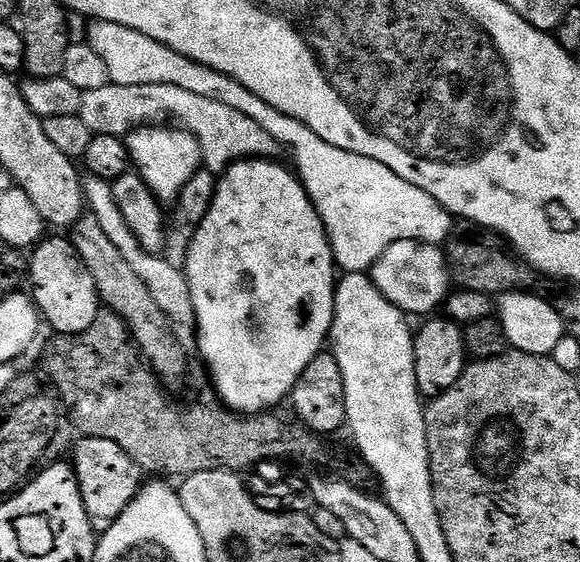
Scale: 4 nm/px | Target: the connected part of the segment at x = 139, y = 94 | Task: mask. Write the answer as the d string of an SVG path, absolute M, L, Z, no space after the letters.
M128 84L88 90L82 96L81 115L84 124L93 134L107 134L122 138L141 130L144 126L173 124L175 127L194 134L202 149L202 160L205 169L221 176L233 162L245 162L248 158L274 160L279 157L280 147L276 139L256 124L244 112L220 104L208 96L196 96L184 88L172 84Z

